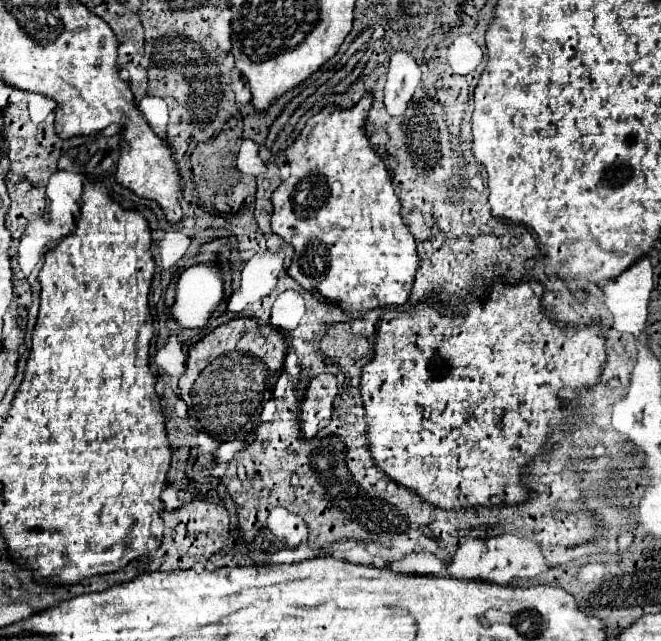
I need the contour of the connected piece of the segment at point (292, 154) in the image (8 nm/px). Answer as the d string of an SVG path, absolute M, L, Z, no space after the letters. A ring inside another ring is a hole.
M364 94L354 106L324 106L314 114L294 144L286 148L290 178L272 194L272 230L294 246L294 258L288 274L312 294L340 304L352 314L364 314L378 306L398 306L410 298L414 274L418 270L418 254L414 236L408 232L400 216L400 200L392 186L384 158L370 144L366 134L366 118L372 108L372 94Z

